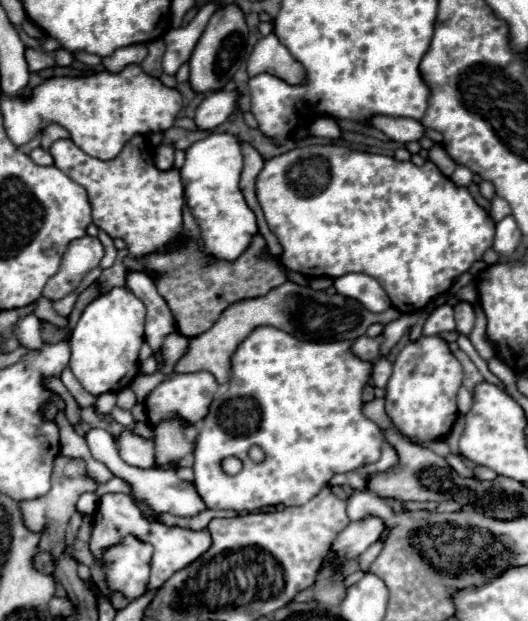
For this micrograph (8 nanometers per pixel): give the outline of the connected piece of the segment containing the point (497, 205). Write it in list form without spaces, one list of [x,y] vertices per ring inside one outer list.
[[[494,196],[490,212],[492,212],[492,218],[494,218],[496,222],[500,222],[504,216],[510,216],[510,208],[508,208],[508,202],[506,202],[506,200],[502,200],[502,198],[498,198],[498,196]]]

